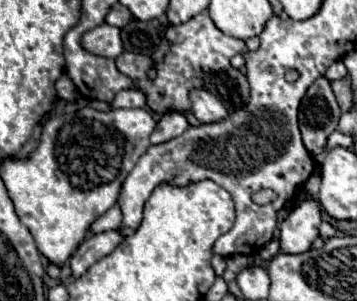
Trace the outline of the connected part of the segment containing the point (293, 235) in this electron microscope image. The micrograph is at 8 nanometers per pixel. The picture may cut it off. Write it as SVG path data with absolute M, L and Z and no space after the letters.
M318 200L300 202L280 226L280 250L284 254L302 254L310 250L312 242L320 236L320 222Z

